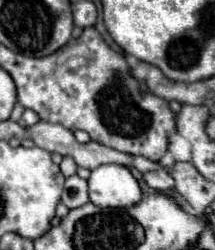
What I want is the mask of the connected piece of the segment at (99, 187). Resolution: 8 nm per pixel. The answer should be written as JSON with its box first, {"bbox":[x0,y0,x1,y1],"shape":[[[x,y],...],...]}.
{"bbox":[88,164,142,208],"shape":[[[104,164],[92,170],[88,178],[90,202],[100,208],[128,208],[142,200],[138,180],[126,166]]]}

